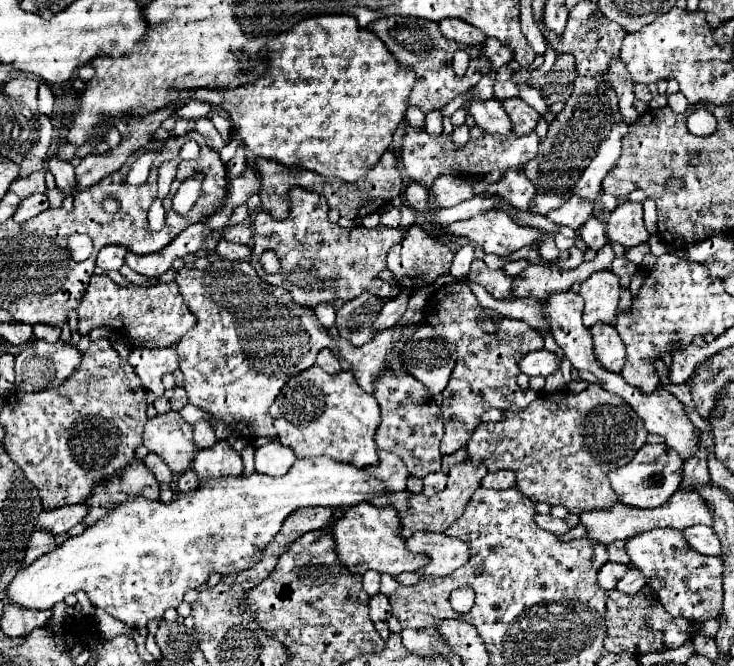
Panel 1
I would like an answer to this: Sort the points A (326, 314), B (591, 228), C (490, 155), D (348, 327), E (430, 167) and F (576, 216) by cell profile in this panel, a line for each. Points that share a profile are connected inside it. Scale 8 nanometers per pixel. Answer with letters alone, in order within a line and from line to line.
A
B
C E
D
F

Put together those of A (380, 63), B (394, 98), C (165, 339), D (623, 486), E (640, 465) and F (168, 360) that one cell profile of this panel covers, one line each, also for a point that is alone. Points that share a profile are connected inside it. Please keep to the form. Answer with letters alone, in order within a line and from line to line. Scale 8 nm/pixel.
A B
C
D E
F

